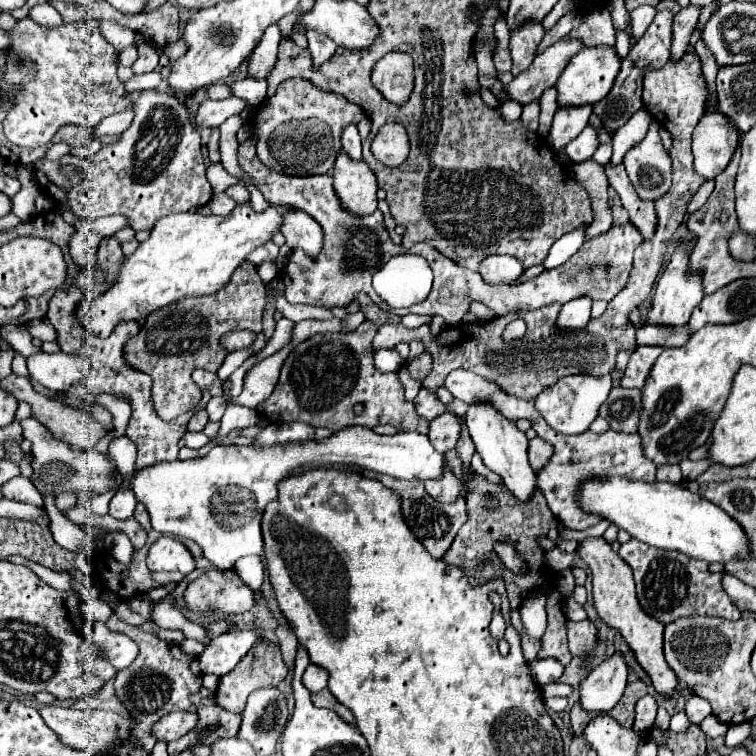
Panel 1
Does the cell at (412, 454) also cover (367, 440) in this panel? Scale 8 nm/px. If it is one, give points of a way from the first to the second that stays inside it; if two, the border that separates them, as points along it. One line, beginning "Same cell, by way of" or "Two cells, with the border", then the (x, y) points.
Same cell, by way of (388, 453)

